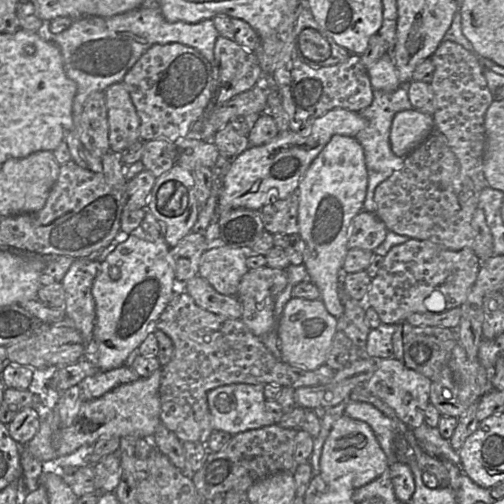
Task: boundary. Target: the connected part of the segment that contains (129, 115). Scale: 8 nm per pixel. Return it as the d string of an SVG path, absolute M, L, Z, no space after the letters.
M122 82L105 90L110 150L122 152L139 140L140 118Z

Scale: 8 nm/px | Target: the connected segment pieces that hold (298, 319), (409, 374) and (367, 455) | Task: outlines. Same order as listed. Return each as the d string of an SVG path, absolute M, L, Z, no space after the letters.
M292 297L277 321L277 336L282 361L302 369L315 370L325 364L337 331L337 318L325 308L321 299Z
M394 357L379 358L376 359L376 370L374 374L362 385L373 396L391 407L397 417L410 429L413 430L424 423L424 412L430 403L431 380L429 378L406 368Z
M345 414L334 422L320 457L320 475L326 484L343 475L352 474L353 487L358 489L378 478L387 467L386 454L369 424Z

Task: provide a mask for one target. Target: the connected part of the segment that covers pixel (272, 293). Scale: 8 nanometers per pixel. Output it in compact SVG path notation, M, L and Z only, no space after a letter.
M262 266L248 269L238 286L238 296L250 296L257 301L276 297L287 285L285 269Z

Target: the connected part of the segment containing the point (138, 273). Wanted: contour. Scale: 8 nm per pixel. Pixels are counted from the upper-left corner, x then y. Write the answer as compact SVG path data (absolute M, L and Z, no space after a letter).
M139 231L132 232L128 239L118 244L100 264L92 285L92 296L95 301L95 324L93 340L86 345L86 359L95 363L100 371L108 371L125 364L129 354L153 331L155 321L163 312L173 295L173 285L180 287L171 265L170 247L163 236L155 240L141 237Z

